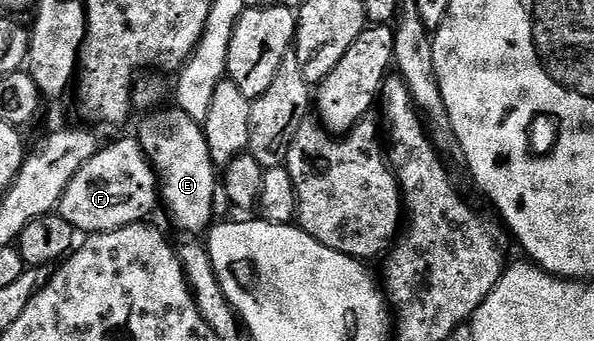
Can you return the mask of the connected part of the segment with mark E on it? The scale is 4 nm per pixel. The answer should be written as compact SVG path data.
M180 108L149 111L140 124L138 139L159 180L159 199L168 216L184 232L207 233L213 223L212 203L218 200L218 168L212 163L203 127Z

